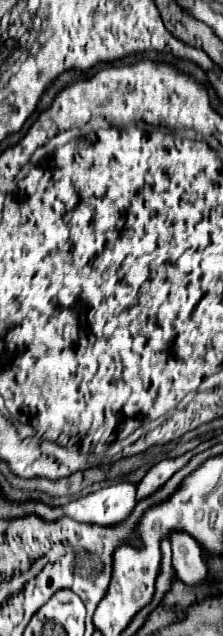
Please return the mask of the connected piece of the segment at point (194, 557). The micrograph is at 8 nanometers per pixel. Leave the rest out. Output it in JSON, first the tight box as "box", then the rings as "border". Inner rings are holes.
{"box":[169,531,207,585],"border":[[[173,531],[169,535],[169,541],[171,541],[171,549],[173,549],[173,569],[178,579],[181,579],[186,585],[192,585],[187,582],[203,581],[207,567],[205,567],[203,549],[201,549],[199,541],[195,541],[195,537],[191,537],[185,531]],[[190,575],[195,575],[195,578],[190,578]]]}

